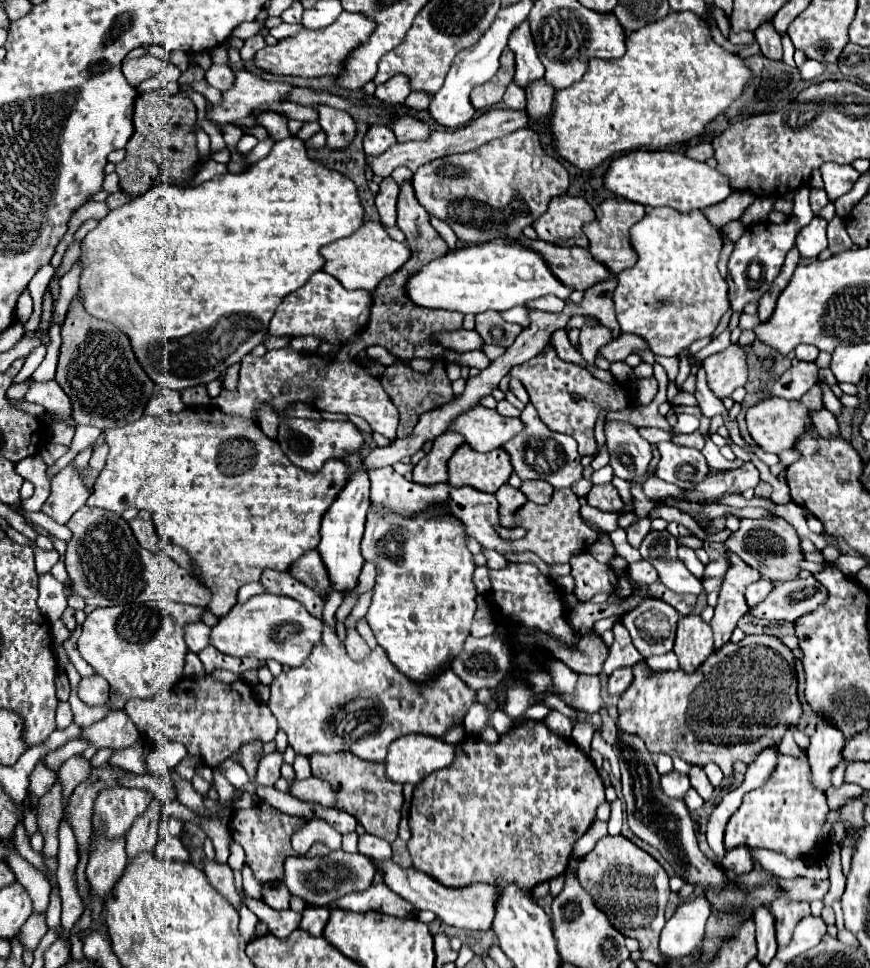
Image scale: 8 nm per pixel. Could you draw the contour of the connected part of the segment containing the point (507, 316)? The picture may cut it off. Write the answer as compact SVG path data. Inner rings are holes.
M518 306L518 308L510 308L506 312L502 312L504 320L508 322L518 322L520 326L528 326L528 314L526 314L526 308L524 306Z

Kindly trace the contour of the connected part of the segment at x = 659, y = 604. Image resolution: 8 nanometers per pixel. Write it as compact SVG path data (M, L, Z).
M650 596L642 598L638 608L622 616L622 624L628 628L632 642L642 656L670 652L678 620L680 616L670 604Z

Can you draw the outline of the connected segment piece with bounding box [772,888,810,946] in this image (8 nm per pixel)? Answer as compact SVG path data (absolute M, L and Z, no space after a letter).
M776 888L776 898L772 902L772 914L776 918L776 940L778 946L786 946L792 938L796 924L810 914L808 902L798 902L788 898L786 890Z

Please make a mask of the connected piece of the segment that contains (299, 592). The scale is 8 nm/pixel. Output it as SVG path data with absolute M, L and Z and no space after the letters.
M264 570L262 576L260 576L260 584L266 588L266 592L290 596L290 598L302 602L304 608L310 610L312 616L318 616L318 618L322 616L322 608L324 608L322 598L318 598L318 594L314 590L306 588L302 582L298 582L296 578L292 578L290 572Z

